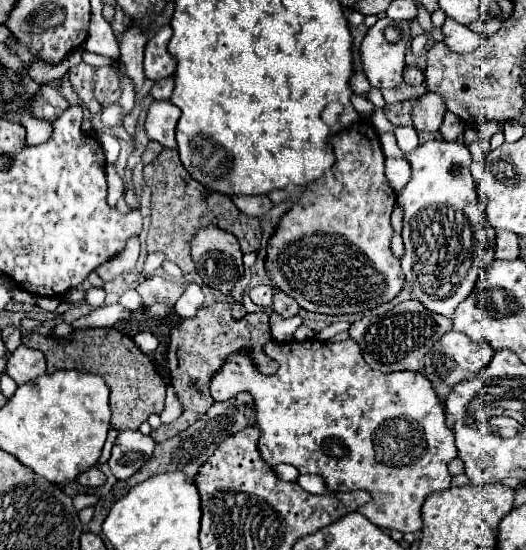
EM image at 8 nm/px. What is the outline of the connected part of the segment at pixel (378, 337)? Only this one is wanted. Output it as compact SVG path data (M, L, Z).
M407 300L397 304L385 316L371 316L371 318L361 318L359 322L353 322L349 328L349 336L361 346L363 358L373 370L389 374L397 370L421 372L425 354L449 330L453 330L451 318L425 310L425 306L421 306L421 302L417 300Z

